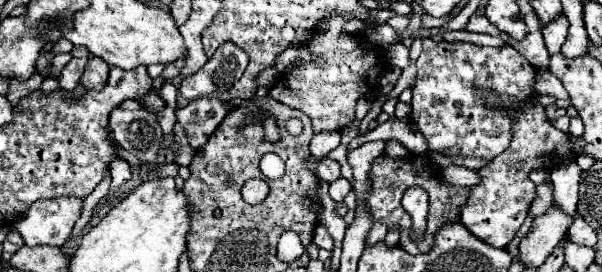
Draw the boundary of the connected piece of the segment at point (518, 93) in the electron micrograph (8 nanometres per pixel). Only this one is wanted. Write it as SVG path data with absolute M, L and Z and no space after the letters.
M425 38L417 60L411 118L433 152L493 160L513 138L513 116L505 114L505 110L491 110L485 92L497 94L503 106L527 102L533 96L535 74L537 70L531 62L511 46L491 48L469 42L433 42Z

